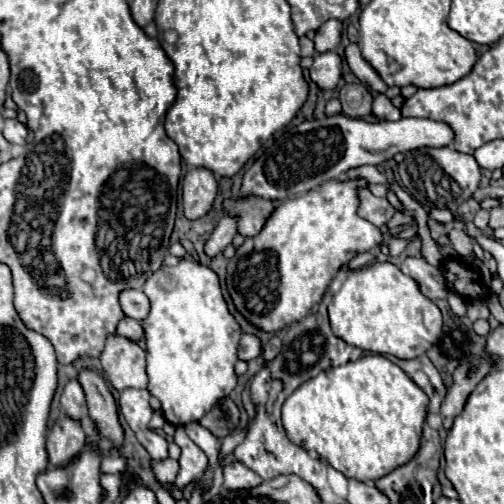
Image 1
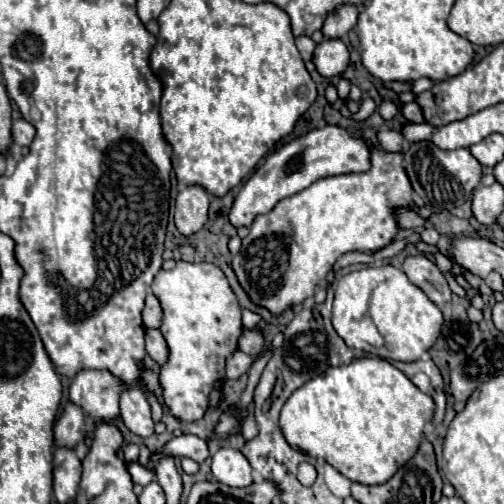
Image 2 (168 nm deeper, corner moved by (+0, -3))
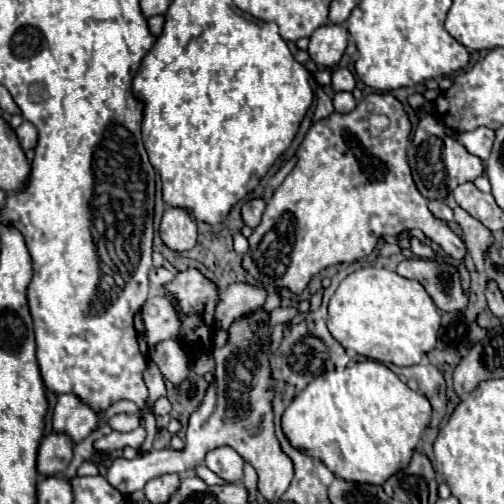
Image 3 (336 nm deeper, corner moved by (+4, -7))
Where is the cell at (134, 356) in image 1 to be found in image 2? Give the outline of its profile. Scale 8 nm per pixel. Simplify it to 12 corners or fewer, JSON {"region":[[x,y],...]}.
{"region":[[84,369],[70,385],[70,401],[96,421],[118,417],[124,383],[106,369]]}

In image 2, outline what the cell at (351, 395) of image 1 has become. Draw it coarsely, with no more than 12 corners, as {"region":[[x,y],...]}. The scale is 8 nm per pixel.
{"region":[[386,359],[332,365],[282,407],[290,447],[380,485],[432,397]]}

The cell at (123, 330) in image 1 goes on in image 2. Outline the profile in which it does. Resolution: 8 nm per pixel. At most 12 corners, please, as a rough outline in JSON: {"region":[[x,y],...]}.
{"region":[[146,329],[144,345],[158,365],[168,357],[158,329]]}

